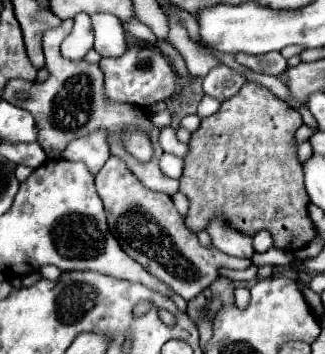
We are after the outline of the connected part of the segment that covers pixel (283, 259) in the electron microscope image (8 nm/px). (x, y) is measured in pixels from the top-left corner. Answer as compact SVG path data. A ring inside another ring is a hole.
M269 248L267 252L253 256L253 264L257 264L257 266L265 266L265 264L271 264L271 266L289 266L289 264L293 264L293 260L295 260L293 254L277 250L277 248Z

